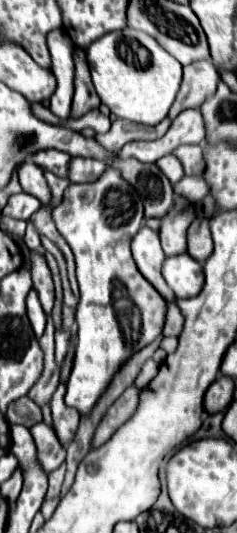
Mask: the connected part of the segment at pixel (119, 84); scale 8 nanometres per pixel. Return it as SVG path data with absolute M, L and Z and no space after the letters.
M126 27L96 39L86 55L96 93L112 115L142 125L156 125L168 115L182 81L182 65L156 39Z

